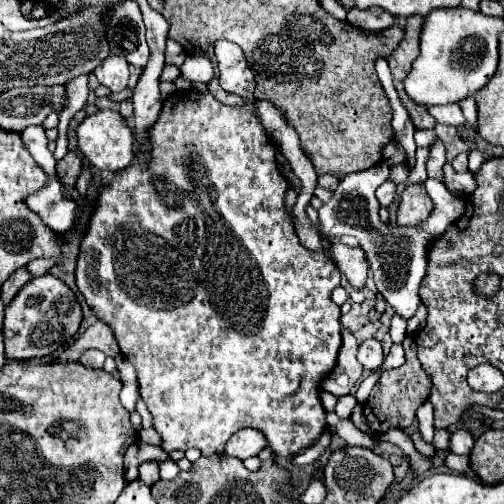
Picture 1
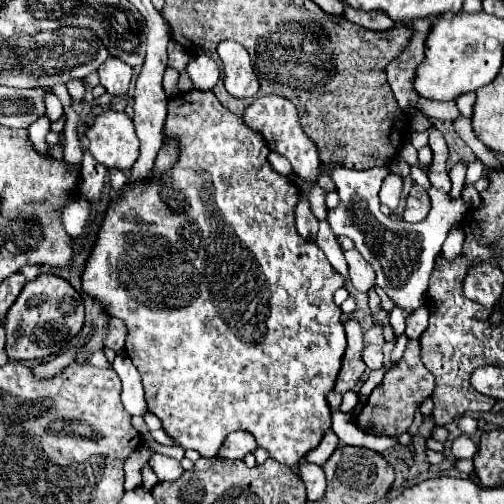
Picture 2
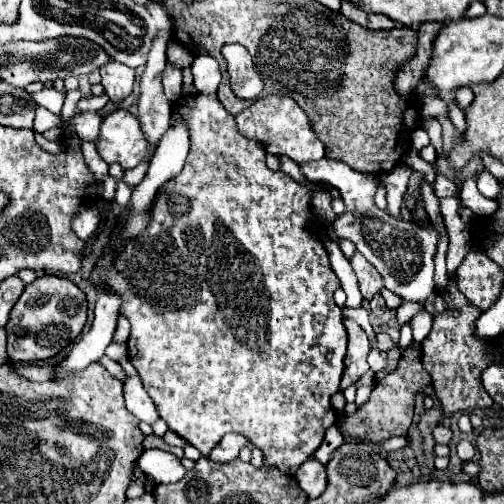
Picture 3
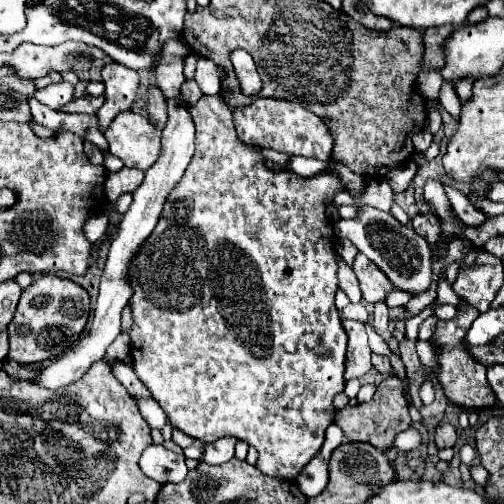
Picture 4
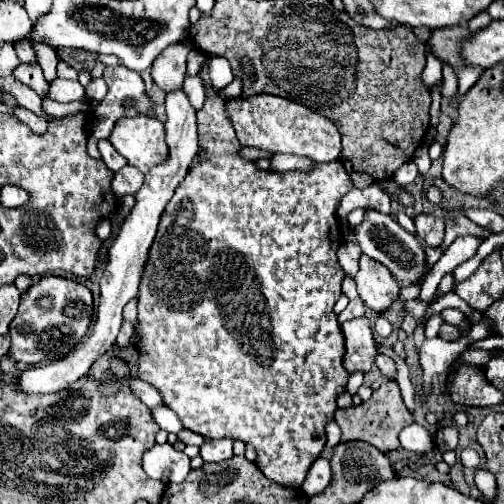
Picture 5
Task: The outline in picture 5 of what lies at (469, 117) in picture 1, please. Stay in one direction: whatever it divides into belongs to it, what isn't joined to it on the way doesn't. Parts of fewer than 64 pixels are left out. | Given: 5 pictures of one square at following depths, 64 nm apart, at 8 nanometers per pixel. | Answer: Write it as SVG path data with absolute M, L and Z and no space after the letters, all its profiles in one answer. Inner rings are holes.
M462 66L458 70L458 92L460 92L460 96L466 94L476 84L476 80L480 78L482 72L484 72L484 68L480 68L480 66Z

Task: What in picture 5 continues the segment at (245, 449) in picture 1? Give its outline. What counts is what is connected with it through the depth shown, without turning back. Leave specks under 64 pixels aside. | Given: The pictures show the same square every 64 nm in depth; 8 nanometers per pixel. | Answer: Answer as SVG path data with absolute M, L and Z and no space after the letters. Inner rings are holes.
M230 438L206 440L200 446L200 456L204 458L204 462L224 462L234 456L232 454L232 440Z

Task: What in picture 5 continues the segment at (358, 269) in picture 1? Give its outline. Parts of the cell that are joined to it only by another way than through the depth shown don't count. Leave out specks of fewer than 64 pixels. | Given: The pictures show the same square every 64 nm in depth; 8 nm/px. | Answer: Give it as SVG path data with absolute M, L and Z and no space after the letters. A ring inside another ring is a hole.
M366 254L360 256L360 270L354 280L360 298L376 314L386 314L386 310L390 310L400 294L400 284L392 272Z

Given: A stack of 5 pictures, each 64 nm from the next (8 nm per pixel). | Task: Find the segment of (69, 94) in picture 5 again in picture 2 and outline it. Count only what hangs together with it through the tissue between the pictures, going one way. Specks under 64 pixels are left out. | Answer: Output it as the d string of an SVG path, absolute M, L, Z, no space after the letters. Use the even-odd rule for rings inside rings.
M46 92L46 98L44 98L44 104L48 104L48 116L52 122L56 122L60 116L62 116L62 104L60 100L52 94L52 92Z

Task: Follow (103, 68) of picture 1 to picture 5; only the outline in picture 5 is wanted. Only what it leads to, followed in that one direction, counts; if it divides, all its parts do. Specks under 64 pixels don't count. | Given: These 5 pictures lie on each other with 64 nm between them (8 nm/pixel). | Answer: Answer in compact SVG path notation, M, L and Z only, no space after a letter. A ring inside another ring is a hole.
M116 66L104 70L104 80L108 84L108 94L94 110L94 138L108 140L120 118L146 116L152 112L154 102L150 100L138 72Z

